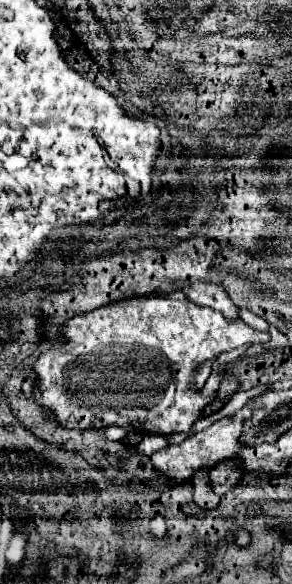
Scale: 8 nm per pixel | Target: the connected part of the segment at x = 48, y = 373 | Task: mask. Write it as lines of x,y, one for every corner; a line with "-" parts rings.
140,296
110,302
92,312
70,318
62,326
62,334
68,338
68,344
60,350
42,352
34,364
34,370
40,376
34,396
46,406
46,416
58,418
58,422
62,422
66,428
132,424
142,432
162,436
188,432
208,404
200,392
194,392
192,384
192,372
200,362
242,344
264,344
270,340
268,332
258,332
246,326
242,320
228,322
212,308
202,308
188,300
174,300
166,296

